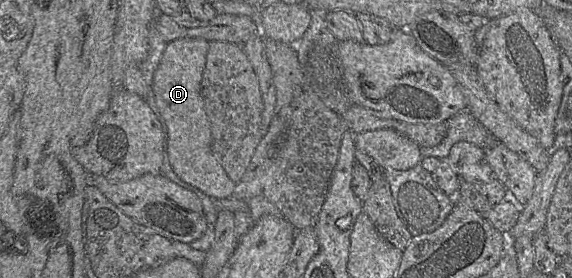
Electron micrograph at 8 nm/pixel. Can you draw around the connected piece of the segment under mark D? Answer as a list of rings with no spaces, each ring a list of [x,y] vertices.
[[[181,38],[167,43],[154,73],[153,95],[166,124],[168,159],[174,173],[212,199],[225,199],[234,193],[236,184],[229,178],[212,150],[212,135],[202,96],[202,78],[209,41],[203,38]]]

